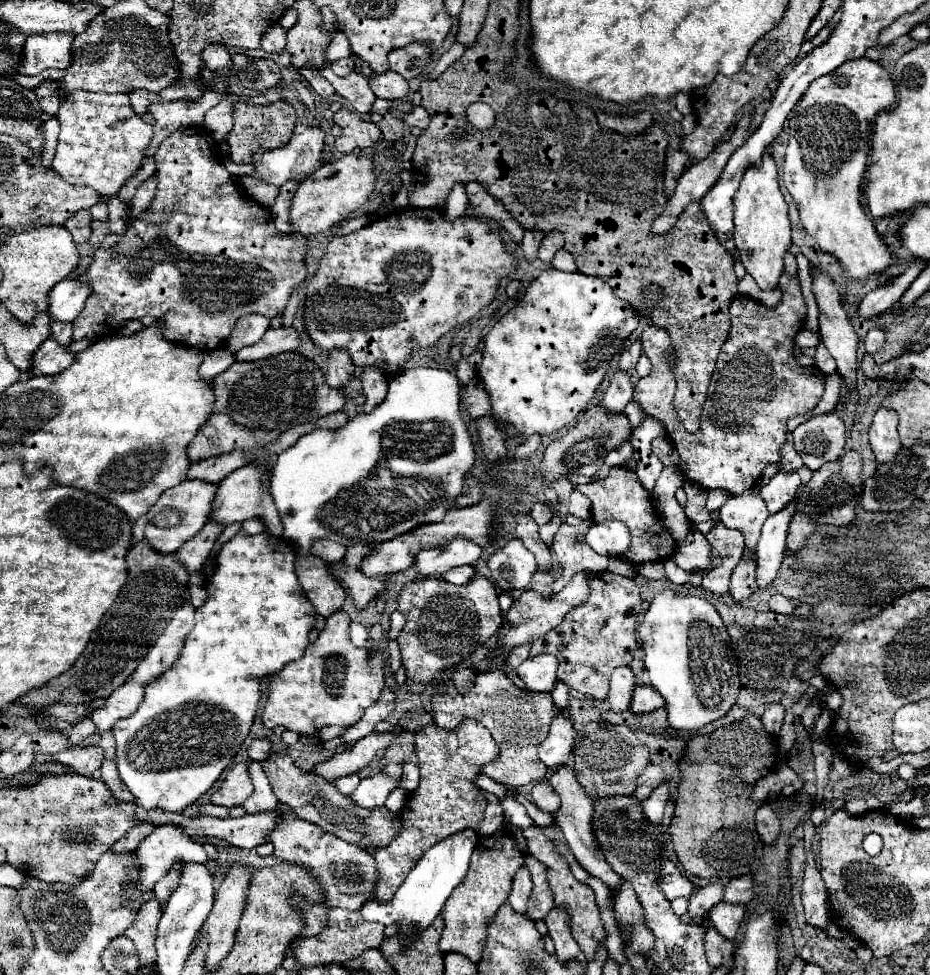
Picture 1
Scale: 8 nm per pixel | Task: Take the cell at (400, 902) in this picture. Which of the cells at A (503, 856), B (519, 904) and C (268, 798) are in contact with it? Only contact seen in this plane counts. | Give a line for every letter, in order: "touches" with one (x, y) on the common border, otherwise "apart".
A: touches (464, 876)
B: apart
C: apart

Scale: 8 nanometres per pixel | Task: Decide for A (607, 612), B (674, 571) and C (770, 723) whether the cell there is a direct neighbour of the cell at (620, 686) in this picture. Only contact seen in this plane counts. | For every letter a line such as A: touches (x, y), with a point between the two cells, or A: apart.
A: touches (610, 678)
B: apart
C: apart

